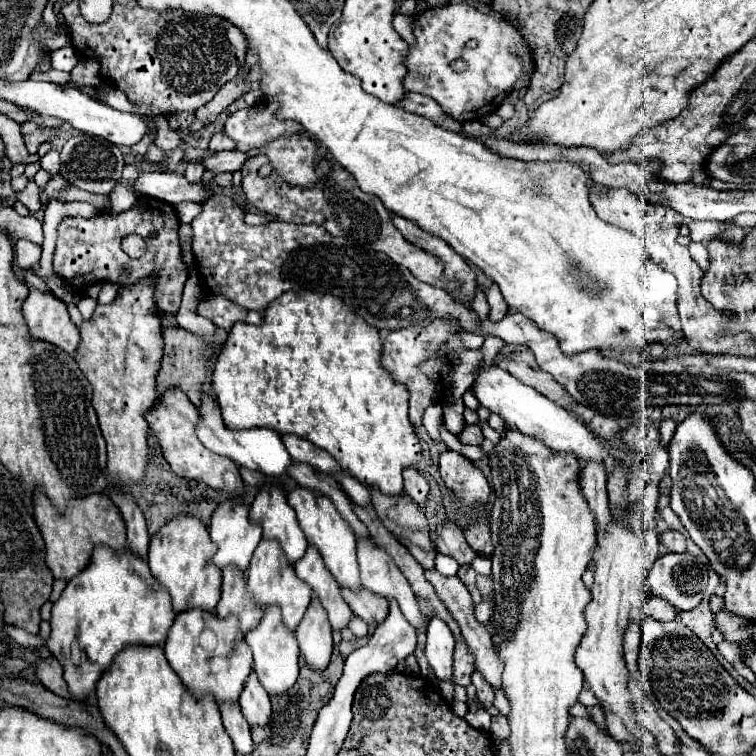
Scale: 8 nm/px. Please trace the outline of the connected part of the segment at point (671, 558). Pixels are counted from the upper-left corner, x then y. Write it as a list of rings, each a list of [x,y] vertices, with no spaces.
[[[667,552],[655,560],[655,564],[647,576],[647,582],[649,582],[649,588],[653,594],[657,594],[659,598],[665,598],[675,608],[693,610],[703,600],[703,592],[707,588],[707,566],[689,552],[683,552],[683,554]]]

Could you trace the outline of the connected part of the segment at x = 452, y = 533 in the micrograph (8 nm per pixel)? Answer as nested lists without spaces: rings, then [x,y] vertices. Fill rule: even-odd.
[[[449,520],[437,528],[437,548],[441,554],[453,556],[459,564],[471,564],[477,556],[475,550],[465,542],[463,530]]]

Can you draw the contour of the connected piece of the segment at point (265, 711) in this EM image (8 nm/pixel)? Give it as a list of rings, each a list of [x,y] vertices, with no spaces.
[[[255,672],[249,674],[249,678],[245,682],[245,688],[241,692],[239,704],[241,704],[241,710],[243,710],[249,726],[265,726],[269,722],[269,714],[271,714],[269,694],[261,686]]]

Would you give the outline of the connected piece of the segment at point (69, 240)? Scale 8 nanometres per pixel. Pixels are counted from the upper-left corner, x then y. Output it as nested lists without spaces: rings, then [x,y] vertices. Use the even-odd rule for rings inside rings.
[[[139,196],[137,202],[121,214],[109,214],[109,212],[101,212],[89,220],[85,218],[65,218],[59,224],[57,230],[57,248],[55,248],[55,272],[65,278],[69,282],[69,286],[73,286],[79,294],[85,294],[95,282],[113,282],[113,284],[135,284],[151,274],[157,272],[157,282],[155,282],[155,302],[159,304],[159,308],[163,312],[171,312],[175,314],[181,306],[181,294],[183,294],[183,286],[187,280],[187,268],[181,262],[181,254],[179,254],[179,236],[177,236],[177,228],[179,228],[179,218],[177,218],[177,210],[175,206],[161,202],[149,196]],[[127,234],[139,234],[143,236],[145,244],[147,244],[147,252],[141,258],[129,258],[123,250],[121,250],[121,238]]]

